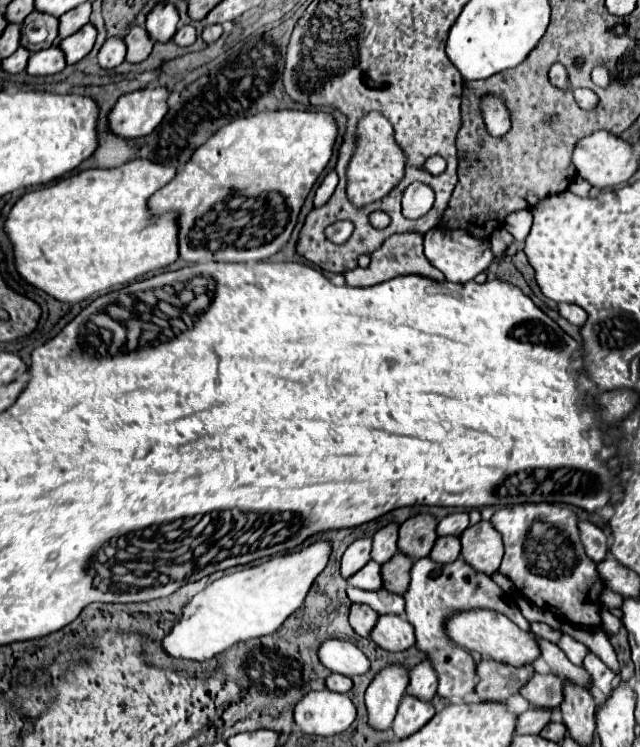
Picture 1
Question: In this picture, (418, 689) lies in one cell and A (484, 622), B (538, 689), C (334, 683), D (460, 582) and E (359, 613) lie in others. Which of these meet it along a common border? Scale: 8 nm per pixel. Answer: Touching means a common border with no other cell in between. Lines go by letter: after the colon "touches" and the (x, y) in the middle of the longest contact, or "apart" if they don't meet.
A: apart
B: apart
C: apart
D: touches (435, 671)
E: apart

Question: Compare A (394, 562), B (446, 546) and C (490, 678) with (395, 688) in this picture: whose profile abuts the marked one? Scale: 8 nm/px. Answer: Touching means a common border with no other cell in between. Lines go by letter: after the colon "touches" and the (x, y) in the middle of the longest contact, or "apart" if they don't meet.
A: apart
B: apart
C: apart

